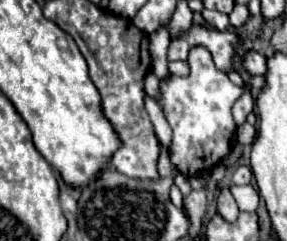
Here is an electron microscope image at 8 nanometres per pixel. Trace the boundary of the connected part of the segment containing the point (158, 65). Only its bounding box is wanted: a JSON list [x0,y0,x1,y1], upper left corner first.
[149,28,171,78]

